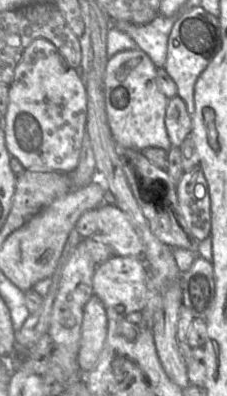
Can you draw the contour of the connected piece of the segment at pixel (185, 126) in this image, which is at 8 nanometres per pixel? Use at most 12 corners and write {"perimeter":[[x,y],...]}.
{"perimeter":[[179,95],[168,99],[165,127],[173,147],[192,132]]}

